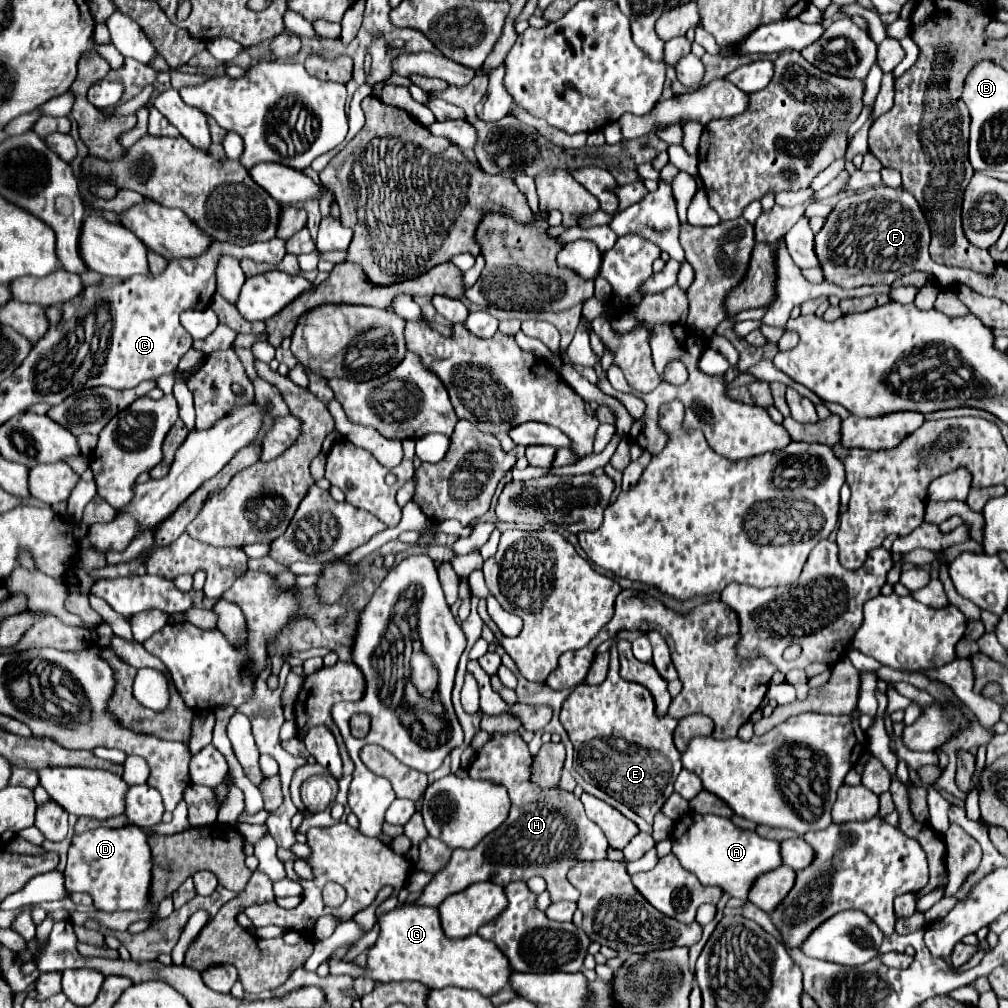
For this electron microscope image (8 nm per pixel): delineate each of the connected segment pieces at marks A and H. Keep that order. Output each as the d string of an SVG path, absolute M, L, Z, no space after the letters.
M684 815L672 829L672 851L682 867L694 873L702 885L718 885L730 897L748 901L754 881L782 865L780 843L760 837L758 833L736 827L730 819L718 815Z
M518 731L506 735L494 733L492 741L476 753L468 767L468 775L472 779L504 785L512 801L510 817L496 831L488 833L476 849L456 849L450 863L434 875L414 905L438 907L446 897L478 881L492 881L504 887L510 881L528 881L534 875L546 879L552 901L578 901L578 891L566 879L566 873L578 859L604 859L608 841L598 825L586 817L582 801L574 797L574 793L562 789L536 789L530 785L530 763L532 755Z

